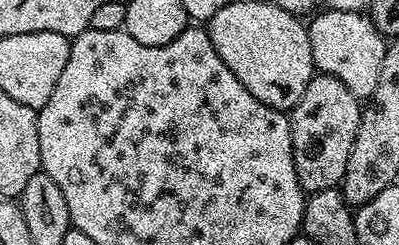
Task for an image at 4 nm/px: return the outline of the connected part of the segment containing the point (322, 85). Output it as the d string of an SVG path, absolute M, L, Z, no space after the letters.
M316 72L309 80L301 100L289 112L291 119L291 143L293 164L301 188L308 194L322 190L334 190L345 176L345 164L349 164L349 151L353 149L353 136L357 136L357 124L361 120L361 100L337 80Z

